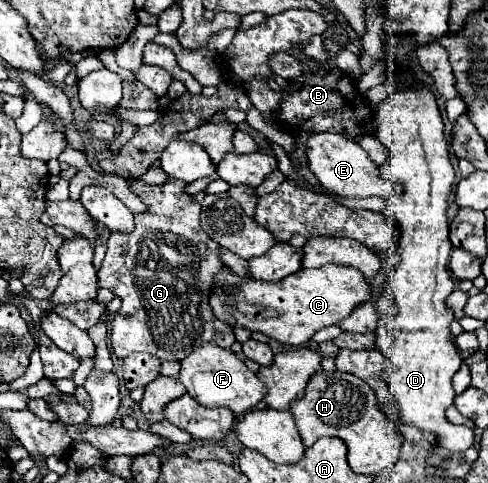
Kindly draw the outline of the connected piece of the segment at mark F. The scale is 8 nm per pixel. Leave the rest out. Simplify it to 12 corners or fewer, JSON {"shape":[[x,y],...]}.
{"shape":[[206,342],[178,380],[202,406],[240,414],[266,394],[232,350]]}

